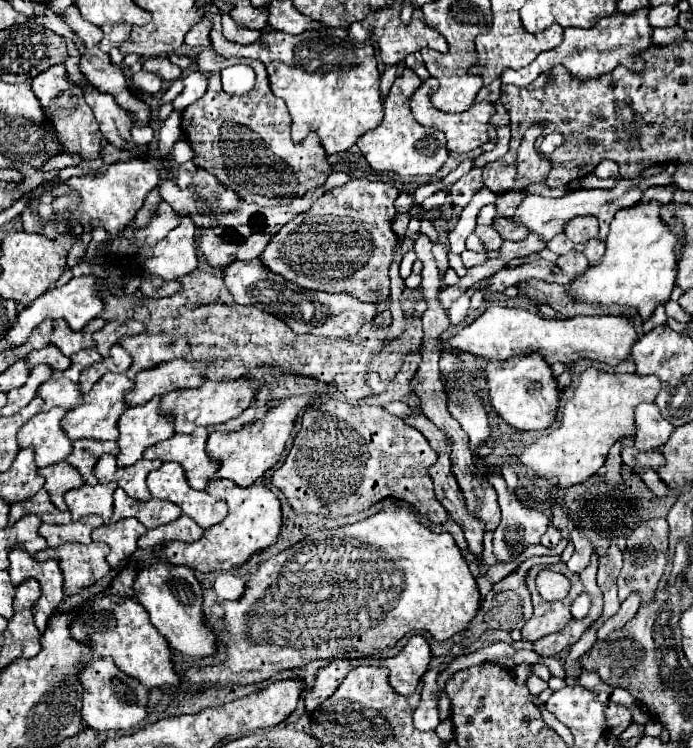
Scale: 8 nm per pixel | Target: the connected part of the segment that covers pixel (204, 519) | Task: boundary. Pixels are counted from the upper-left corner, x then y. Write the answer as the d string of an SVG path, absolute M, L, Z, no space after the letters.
M165 462L147 478L153 498L175 502L183 514L191 516L203 530L221 522L227 514L227 504L205 490L195 490L185 478L185 470L177 462Z

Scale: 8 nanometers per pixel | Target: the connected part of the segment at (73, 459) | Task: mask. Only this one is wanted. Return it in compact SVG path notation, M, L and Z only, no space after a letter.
M75 440L73 442L73 452L69 454L67 462L71 466L75 466L83 478L85 478L85 484L97 484L97 476L93 472L97 460L101 454L117 454L119 452L119 446L115 440L109 440L109 442L103 442L103 440Z

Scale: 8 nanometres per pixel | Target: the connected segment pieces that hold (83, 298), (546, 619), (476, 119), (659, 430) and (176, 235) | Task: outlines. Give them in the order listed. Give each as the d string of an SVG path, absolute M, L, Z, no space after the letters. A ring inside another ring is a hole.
M93 276L71 278L65 286L47 290L47 292L41 294L41 298L37 298L31 306L27 306L25 310L21 310L21 312L19 312L19 318L17 318L17 324L9 330L9 334L7 334L5 338L7 338L13 346L19 346L19 344L27 342L27 338L31 336L31 332L33 332L45 318L53 318L53 320L65 318L67 324L77 332L77 330L83 330L93 318L101 316L103 310L105 310L105 302L103 302L103 298L97 294Z
M557 562L557 564L551 564L551 566L533 566L529 570L529 576L527 576L527 588L531 592L531 600L533 600L533 616L531 620L521 628L521 634L523 634L523 640L529 640L529 642L537 642L539 638L547 636L547 634L553 634L553 632L559 632L567 626L567 622L571 620L571 612L569 612L569 604L573 602L573 598L579 596L579 592L583 590L583 584L579 580L577 574L569 572L569 568L563 564L563 562ZM545 568L551 568L555 572L561 572L569 578L571 582L571 590L569 594L559 600L559 602L547 602L539 596L537 588L535 588L535 576L545 570Z
M427 78L415 92L413 96L409 98L409 106L413 110L413 118L421 124L421 126L431 126L431 128L437 128L441 132L445 132L445 138L447 138L447 150L449 152L471 152L475 148L479 148L481 144L485 144L489 140L487 136L487 122L491 118L491 114L495 112L495 106L491 102L475 102L469 110L461 112L461 114L447 114L447 112L441 112L437 108L433 108L433 104L429 102L429 90L433 90L435 86L435 78Z
M643 402L635 408L635 428L635 446L639 450L663 446L673 432L673 424L661 416L659 408L653 402Z
M179 216L179 226L153 246L153 256L141 258L139 262L141 274L155 274L163 280L177 280L195 268L195 224L189 216Z

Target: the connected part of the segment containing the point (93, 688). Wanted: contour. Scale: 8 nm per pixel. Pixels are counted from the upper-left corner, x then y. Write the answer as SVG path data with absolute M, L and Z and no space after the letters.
M95 658L87 662L79 672L79 682L83 686L83 706L81 706L81 718L83 722L99 732L105 730L131 730L135 728L145 716L147 706L147 688L121 672L111 658Z

